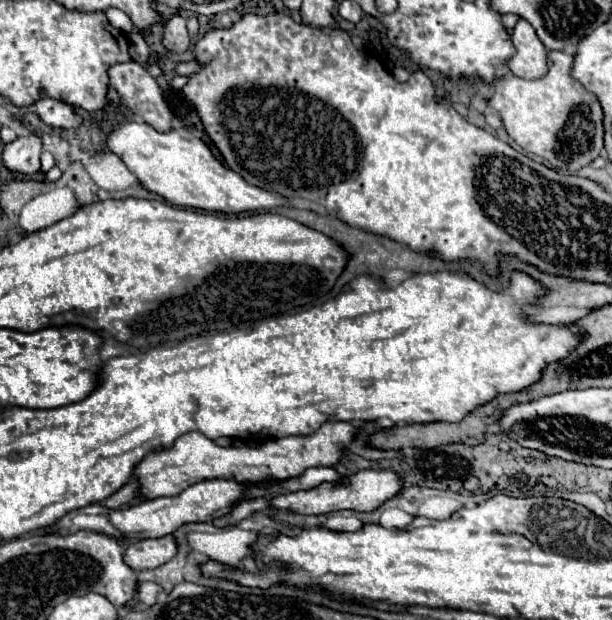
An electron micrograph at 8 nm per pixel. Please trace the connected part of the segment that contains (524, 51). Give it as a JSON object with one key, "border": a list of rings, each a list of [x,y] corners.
{"border":[[[519,20],[511,32],[517,54],[507,62],[509,70],[519,78],[543,78],[547,68],[547,48],[537,38],[535,28],[527,20]]]}

